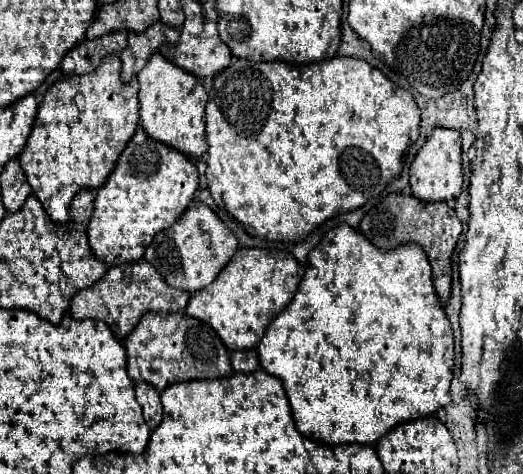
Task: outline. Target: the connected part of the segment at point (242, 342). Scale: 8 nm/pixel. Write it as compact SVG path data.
M239 248L231 262L207 286L191 294L185 312L211 324L229 350L257 348L269 322L291 302L299 286L299 262L291 252L267 248Z

